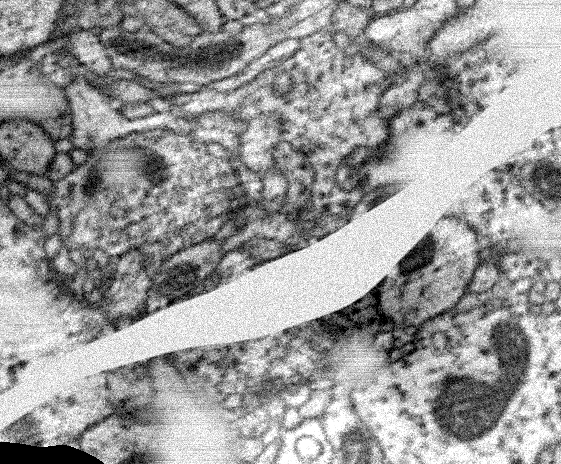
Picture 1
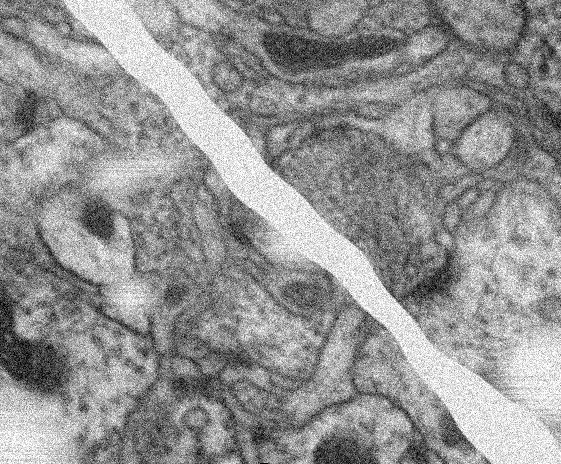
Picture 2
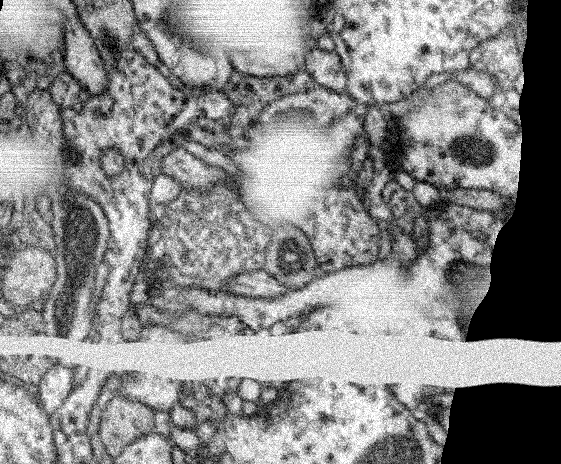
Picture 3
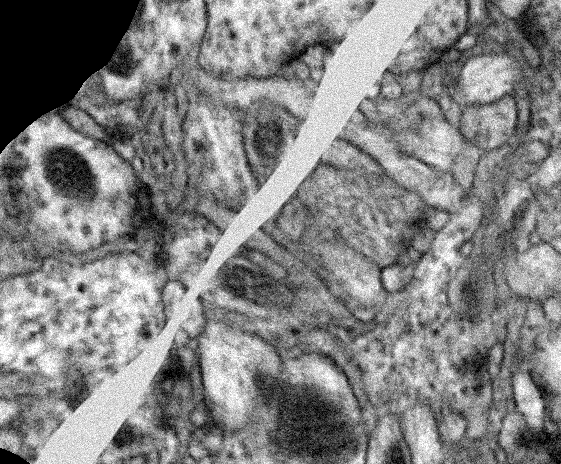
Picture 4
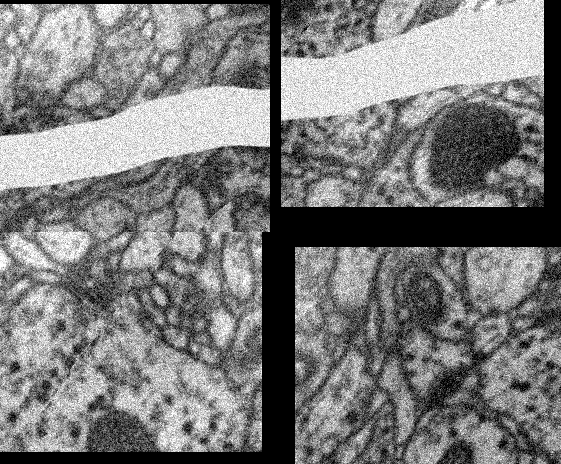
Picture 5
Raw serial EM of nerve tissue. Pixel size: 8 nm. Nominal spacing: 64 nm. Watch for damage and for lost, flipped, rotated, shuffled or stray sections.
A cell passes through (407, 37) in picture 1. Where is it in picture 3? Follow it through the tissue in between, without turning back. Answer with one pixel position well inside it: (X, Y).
(84, 61)

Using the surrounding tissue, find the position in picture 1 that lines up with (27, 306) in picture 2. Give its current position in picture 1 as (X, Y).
(485, 347)

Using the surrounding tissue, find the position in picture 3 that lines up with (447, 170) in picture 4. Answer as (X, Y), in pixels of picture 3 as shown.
(149, 334)

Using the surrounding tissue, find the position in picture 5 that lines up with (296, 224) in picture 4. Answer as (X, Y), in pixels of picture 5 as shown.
(353, 306)

